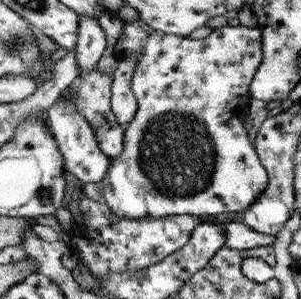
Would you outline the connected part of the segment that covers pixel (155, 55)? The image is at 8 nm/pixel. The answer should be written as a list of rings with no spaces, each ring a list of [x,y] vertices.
[[[143,20],[125,21],[125,29],[116,45],[115,56],[120,59],[125,56],[135,56],[137,58],[137,67],[132,78],[132,91],[137,99],[136,118],[127,124],[125,131],[125,150],[120,157],[113,159],[113,165],[102,181],[105,195],[104,201],[123,219],[157,219],[169,217],[171,215],[219,215],[222,213],[233,213],[245,211],[258,198],[263,191],[268,189],[268,172],[267,168],[260,162],[260,156],[253,151],[253,145],[249,141],[247,129],[244,127],[244,119],[249,115],[251,97],[251,84],[253,77],[259,70],[263,62],[263,32],[259,27],[246,27],[239,24],[238,26],[223,26],[220,29],[213,30],[209,36],[201,40],[193,40],[189,37],[178,36],[173,34],[163,34],[155,31],[150,25]]]

